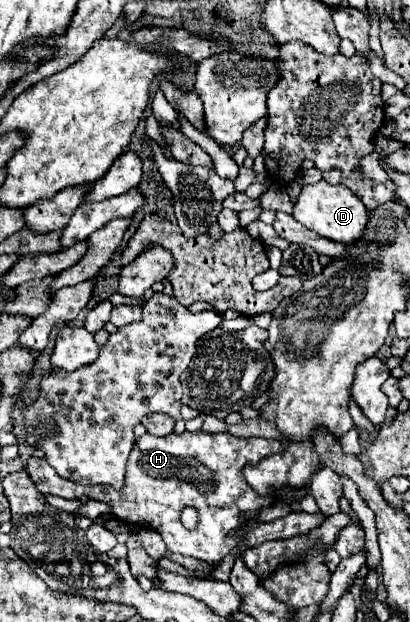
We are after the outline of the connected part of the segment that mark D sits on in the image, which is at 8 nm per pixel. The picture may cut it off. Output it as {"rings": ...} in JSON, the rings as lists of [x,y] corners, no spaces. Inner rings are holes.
{"rings":[[[318,182],[312,186],[304,186],[296,204],[294,204],[294,218],[304,224],[306,228],[314,230],[316,234],[340,242],[340,244],[354,244],[364,236],[368,224],[368,210],[364,202],[346,186],[328,186],[328,182]]]}

